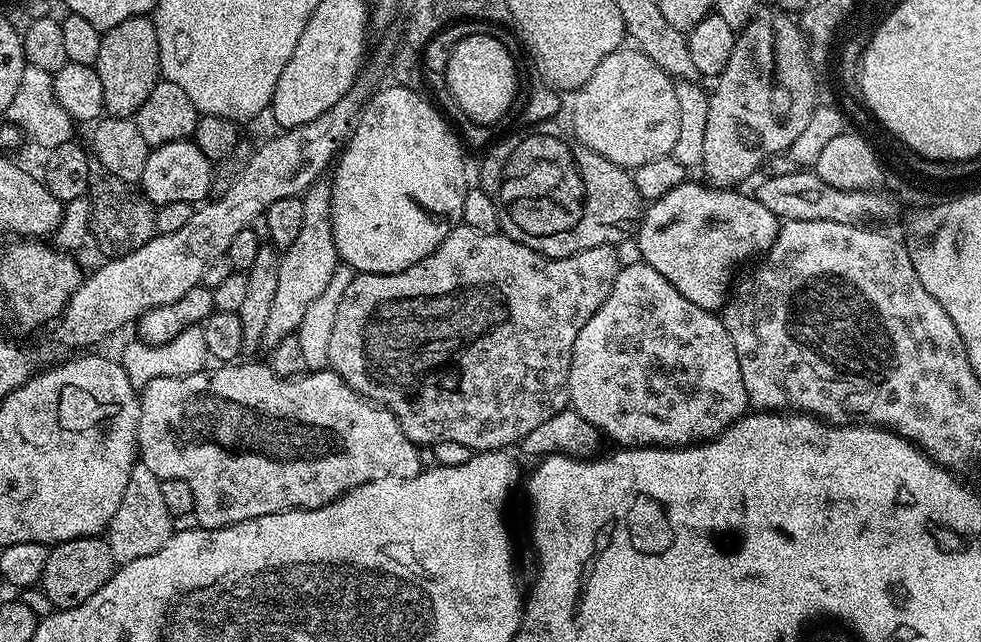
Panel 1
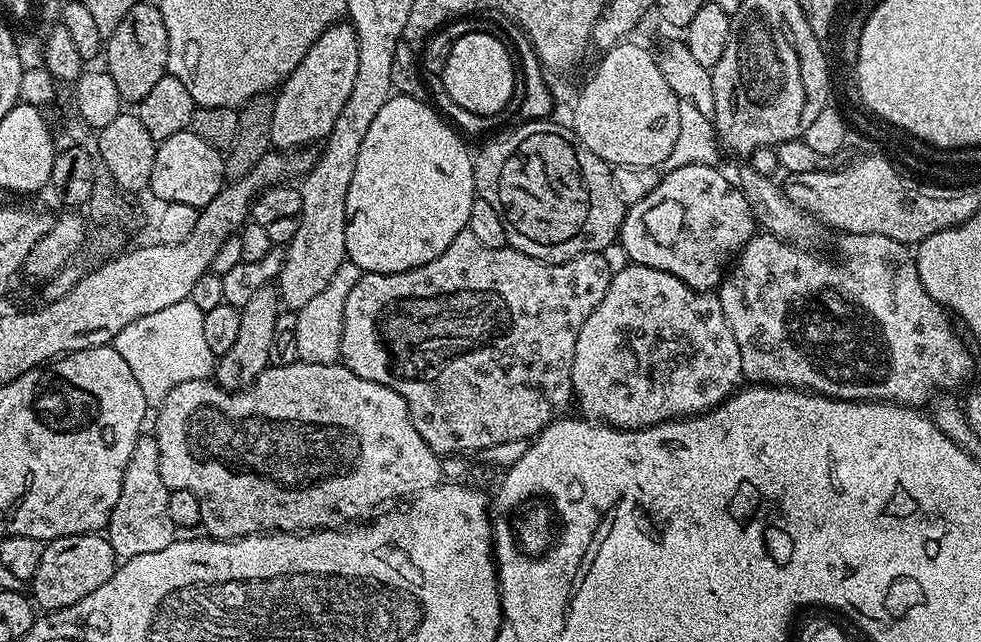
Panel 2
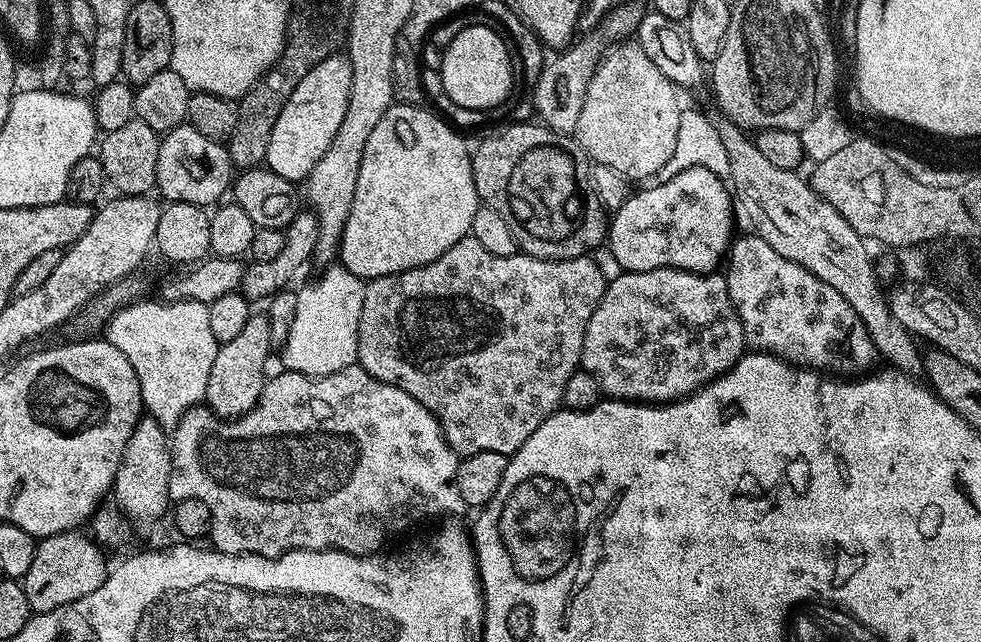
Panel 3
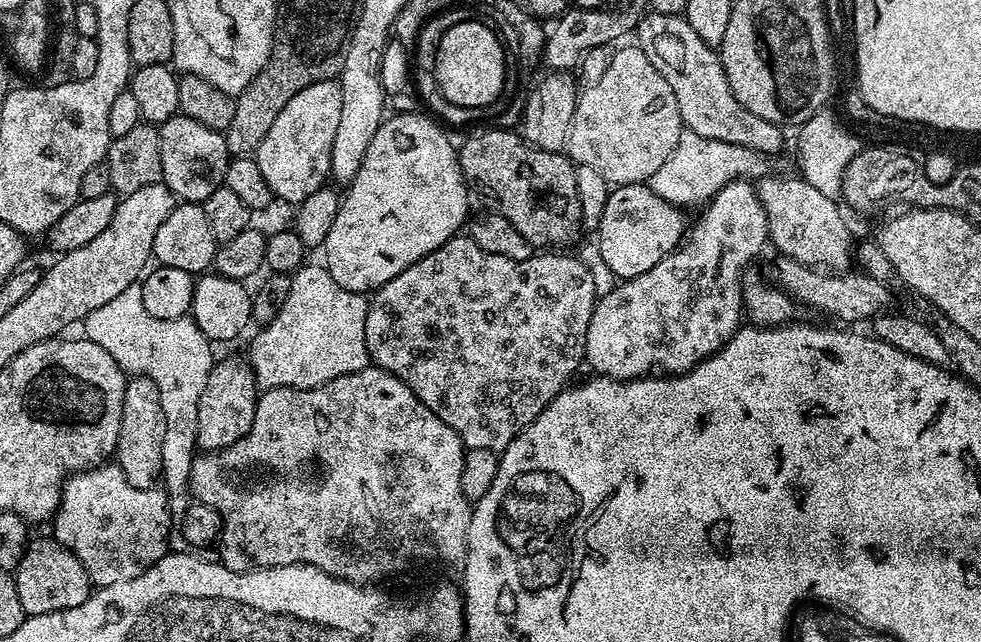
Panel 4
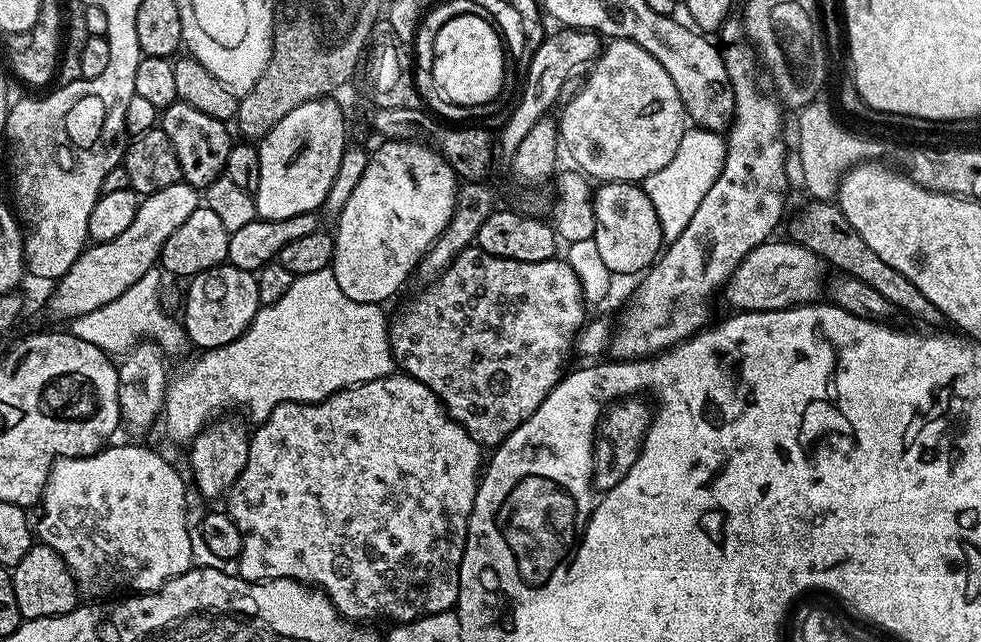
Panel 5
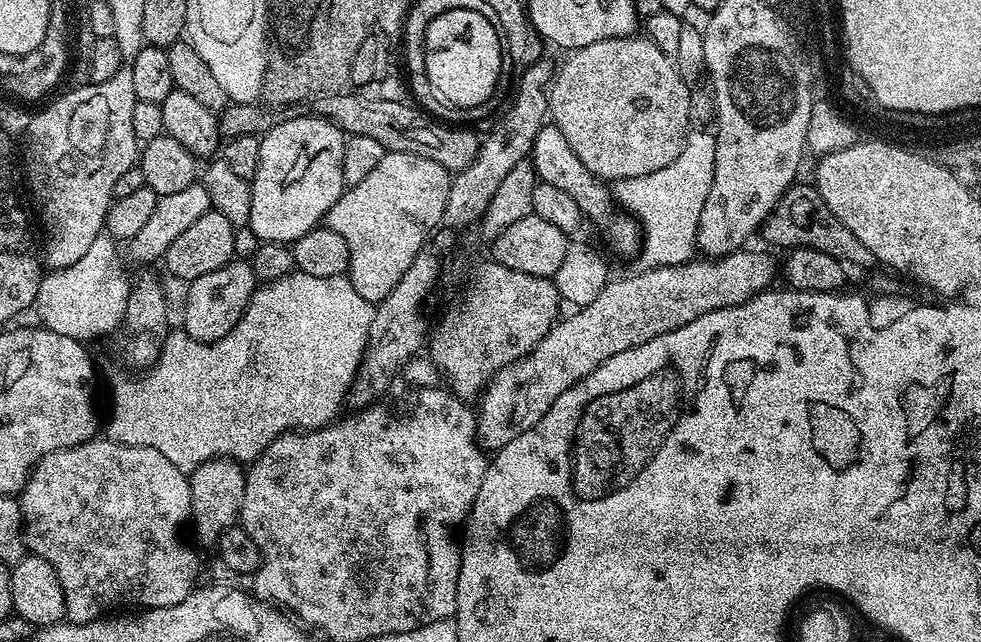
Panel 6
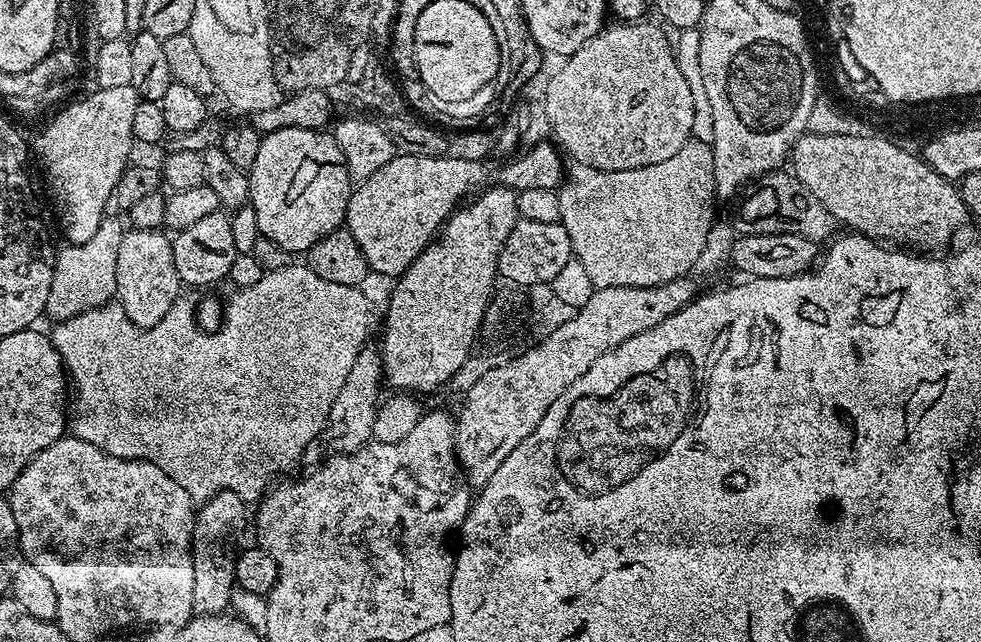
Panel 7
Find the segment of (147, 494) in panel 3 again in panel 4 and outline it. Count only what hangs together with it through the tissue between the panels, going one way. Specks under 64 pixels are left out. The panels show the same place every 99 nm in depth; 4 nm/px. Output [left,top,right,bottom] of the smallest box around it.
[114,375,166,488]

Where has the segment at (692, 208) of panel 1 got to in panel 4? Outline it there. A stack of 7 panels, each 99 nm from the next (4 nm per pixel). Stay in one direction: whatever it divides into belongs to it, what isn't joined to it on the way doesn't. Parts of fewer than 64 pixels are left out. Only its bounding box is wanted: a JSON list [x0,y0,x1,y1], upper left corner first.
[598,184,686,280]

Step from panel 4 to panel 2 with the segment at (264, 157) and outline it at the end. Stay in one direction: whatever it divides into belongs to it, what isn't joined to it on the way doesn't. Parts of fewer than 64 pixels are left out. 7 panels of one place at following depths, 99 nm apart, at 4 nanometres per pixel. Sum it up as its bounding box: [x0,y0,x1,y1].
[272,23,358,150]

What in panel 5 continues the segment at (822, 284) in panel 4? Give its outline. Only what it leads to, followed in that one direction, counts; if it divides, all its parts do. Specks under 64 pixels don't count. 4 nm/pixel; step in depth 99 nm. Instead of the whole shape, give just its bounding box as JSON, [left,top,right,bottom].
[722,238,825,312]

